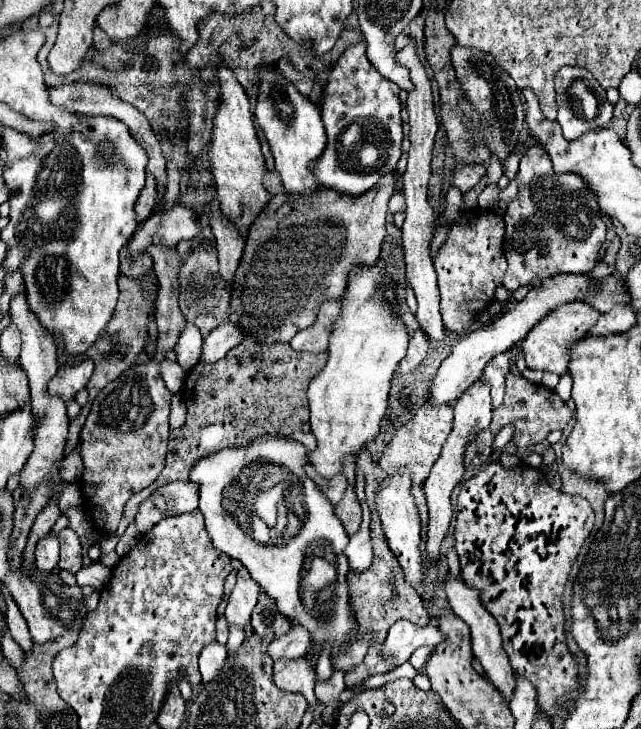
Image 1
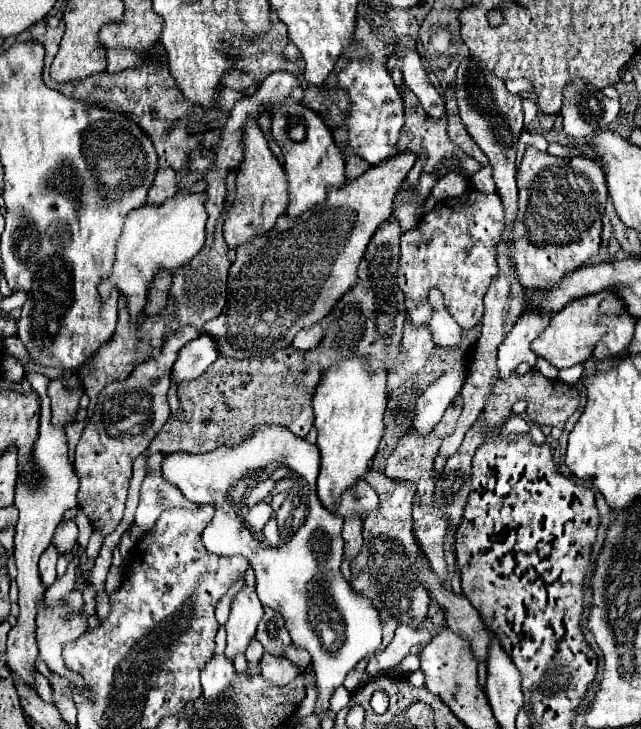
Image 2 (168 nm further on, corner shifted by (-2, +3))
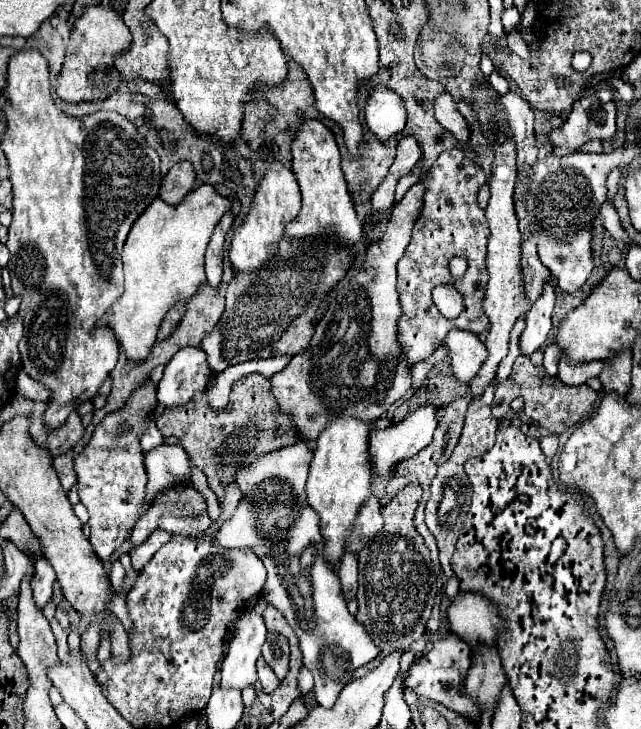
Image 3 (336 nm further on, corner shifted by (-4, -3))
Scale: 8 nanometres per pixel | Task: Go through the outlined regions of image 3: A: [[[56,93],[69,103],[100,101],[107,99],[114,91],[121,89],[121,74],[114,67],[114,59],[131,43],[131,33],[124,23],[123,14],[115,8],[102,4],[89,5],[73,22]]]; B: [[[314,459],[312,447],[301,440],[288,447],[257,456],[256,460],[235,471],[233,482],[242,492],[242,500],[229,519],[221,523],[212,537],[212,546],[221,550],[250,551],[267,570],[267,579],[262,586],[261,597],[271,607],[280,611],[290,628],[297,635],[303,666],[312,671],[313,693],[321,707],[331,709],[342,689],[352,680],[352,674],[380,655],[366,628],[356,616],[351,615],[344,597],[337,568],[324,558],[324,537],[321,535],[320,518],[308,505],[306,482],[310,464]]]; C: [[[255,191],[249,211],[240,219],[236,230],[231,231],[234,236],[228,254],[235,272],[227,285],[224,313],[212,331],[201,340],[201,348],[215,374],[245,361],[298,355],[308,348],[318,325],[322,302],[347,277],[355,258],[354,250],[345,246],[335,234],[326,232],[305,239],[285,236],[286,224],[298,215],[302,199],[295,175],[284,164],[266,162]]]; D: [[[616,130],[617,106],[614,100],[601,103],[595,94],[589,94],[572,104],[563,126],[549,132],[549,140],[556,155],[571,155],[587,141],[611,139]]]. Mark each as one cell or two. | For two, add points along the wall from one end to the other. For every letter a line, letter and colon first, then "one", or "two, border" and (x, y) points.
A: one
B: one
C: two, border (284, 236), (278, 241), (273, 255), (260, 266), (249, 271), (238, 270), (235, 272)
D: one

